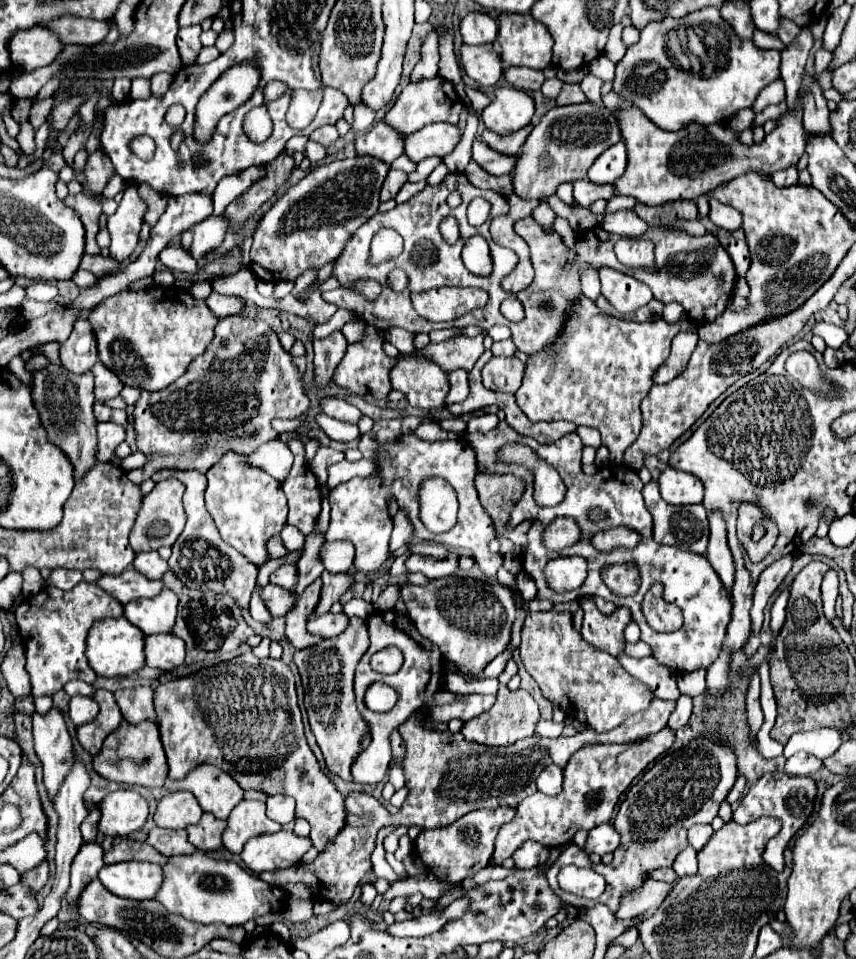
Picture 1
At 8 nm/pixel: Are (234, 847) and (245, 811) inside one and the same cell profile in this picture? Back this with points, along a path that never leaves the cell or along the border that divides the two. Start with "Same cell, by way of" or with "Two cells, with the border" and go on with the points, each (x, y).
Same cell, by way of (245, 829)

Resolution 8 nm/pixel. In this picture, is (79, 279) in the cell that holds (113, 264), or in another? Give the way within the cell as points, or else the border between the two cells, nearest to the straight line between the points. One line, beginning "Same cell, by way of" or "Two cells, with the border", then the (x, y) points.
Two cells, with the border (80, 268), (87, 270), (100, 278)

